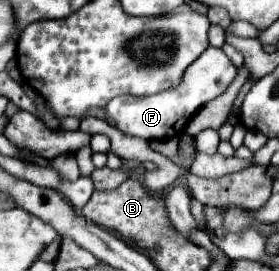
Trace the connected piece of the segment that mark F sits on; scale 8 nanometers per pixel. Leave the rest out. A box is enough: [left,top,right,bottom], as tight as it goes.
[105,47,237,141]

